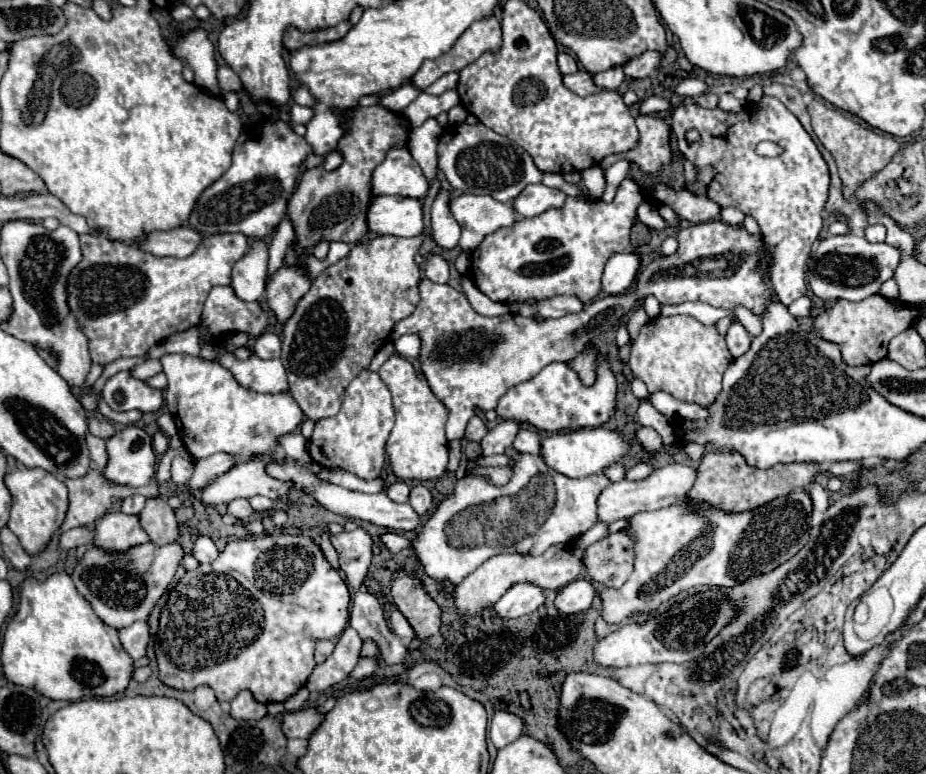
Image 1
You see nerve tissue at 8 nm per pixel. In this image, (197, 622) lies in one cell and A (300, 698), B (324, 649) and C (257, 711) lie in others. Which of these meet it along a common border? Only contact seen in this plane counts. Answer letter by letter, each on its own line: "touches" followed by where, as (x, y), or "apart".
A: touches (294, 693)
B: touches (314, 647)
C: touches (251, 696)

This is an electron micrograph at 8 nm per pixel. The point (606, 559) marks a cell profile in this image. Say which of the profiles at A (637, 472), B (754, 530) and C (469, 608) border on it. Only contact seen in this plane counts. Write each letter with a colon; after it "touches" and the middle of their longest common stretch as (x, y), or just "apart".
A: apart
B: touches (633, 563)
C: touches (583, 563)

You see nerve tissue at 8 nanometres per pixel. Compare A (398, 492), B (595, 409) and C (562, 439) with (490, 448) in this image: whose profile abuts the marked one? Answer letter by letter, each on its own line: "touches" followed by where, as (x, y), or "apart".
A: apart
B: touches (514, 420)
C: apart

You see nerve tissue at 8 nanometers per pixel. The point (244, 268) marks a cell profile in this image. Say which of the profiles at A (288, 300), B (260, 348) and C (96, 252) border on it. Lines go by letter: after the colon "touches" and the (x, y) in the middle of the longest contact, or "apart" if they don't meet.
A: touches (264, 292)
B: apart
C: touches (236, 262)

